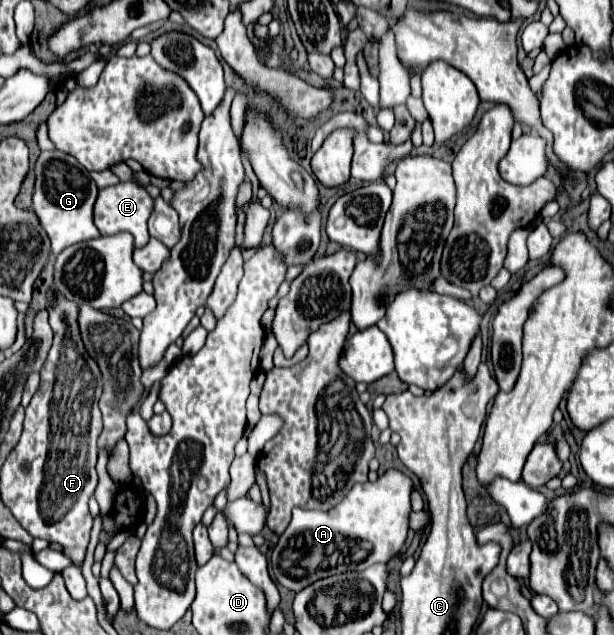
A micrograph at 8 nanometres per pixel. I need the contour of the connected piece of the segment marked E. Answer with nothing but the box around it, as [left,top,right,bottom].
[94,181,154,247]

